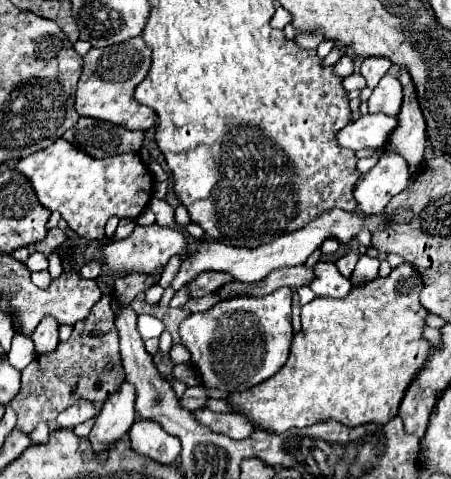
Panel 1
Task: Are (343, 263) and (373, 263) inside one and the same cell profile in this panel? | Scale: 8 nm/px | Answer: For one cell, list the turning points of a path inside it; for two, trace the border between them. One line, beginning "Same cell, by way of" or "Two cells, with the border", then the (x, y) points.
Two cells, with the border (350, 279), (352, 277), (353, 271), (355, 270), (356, 264), (359, 262), (359, 259), (363, 255)

